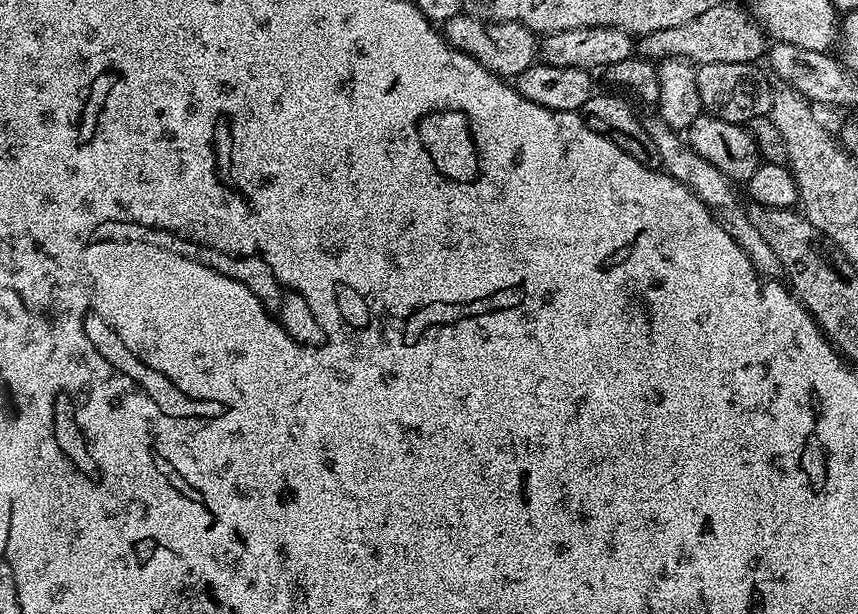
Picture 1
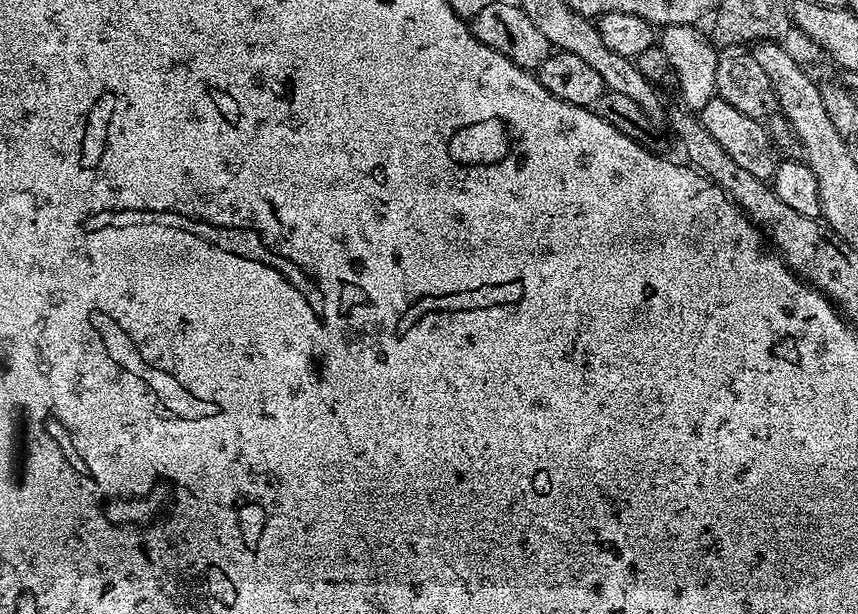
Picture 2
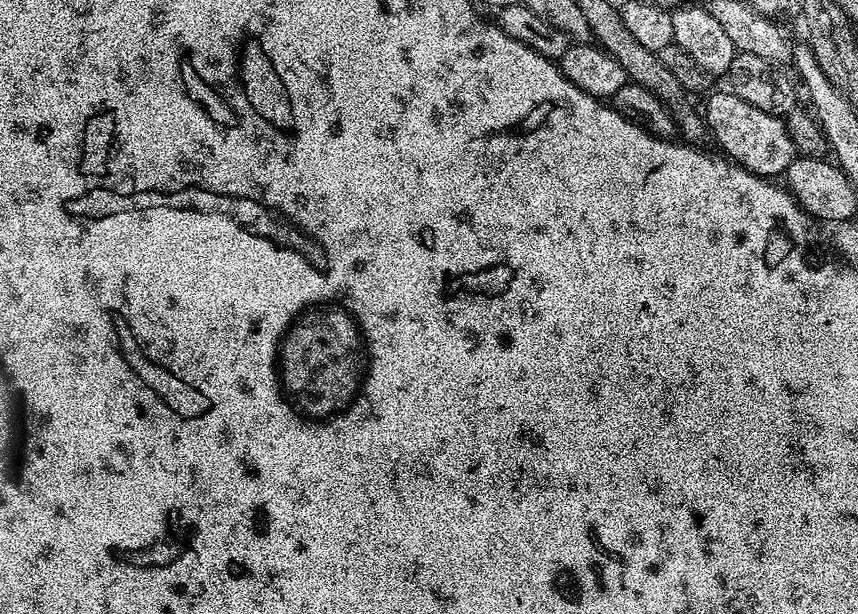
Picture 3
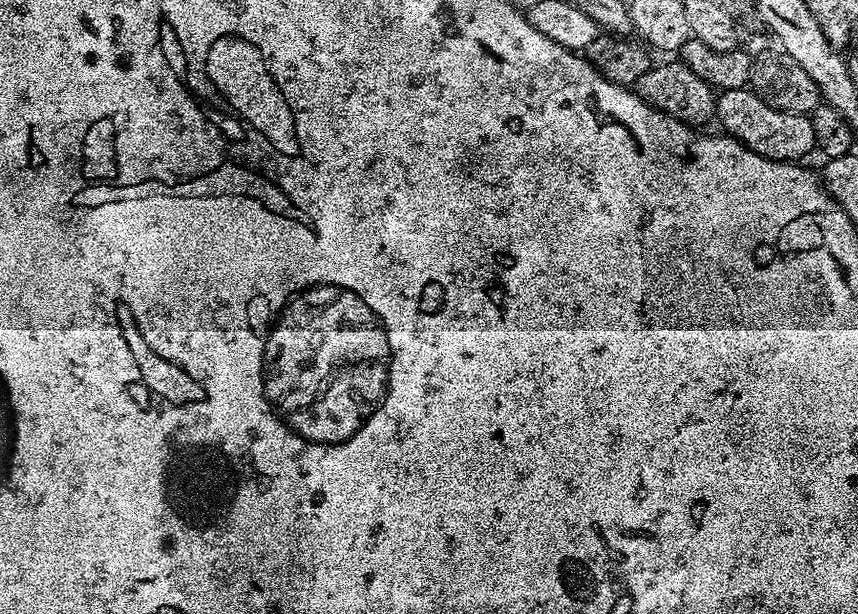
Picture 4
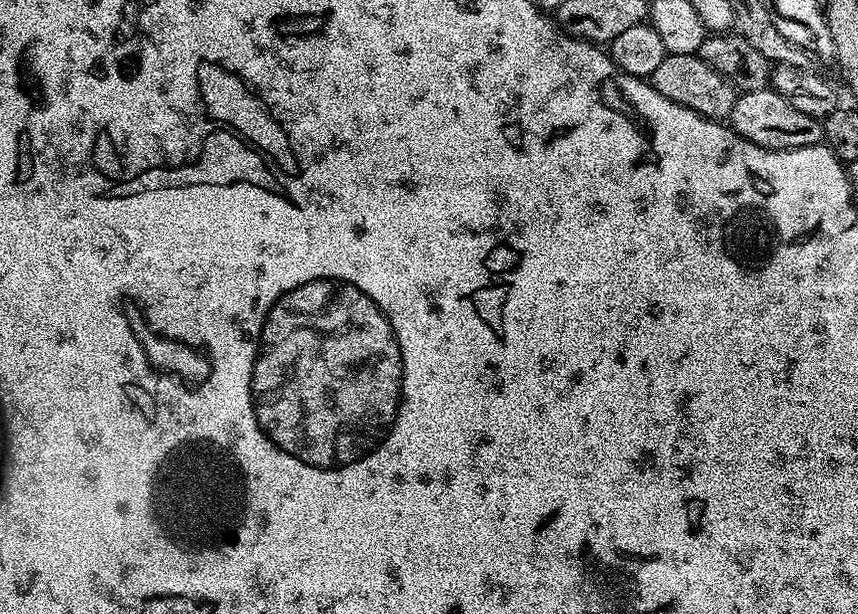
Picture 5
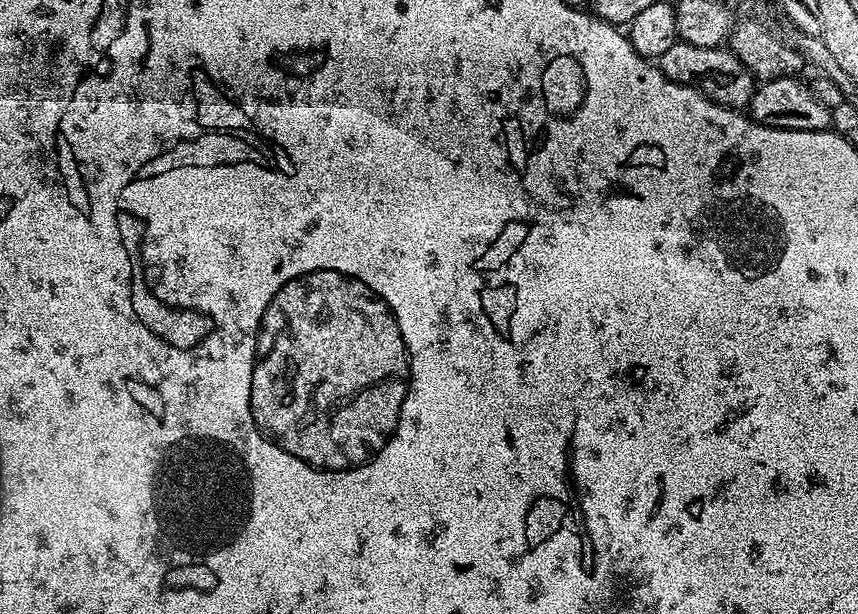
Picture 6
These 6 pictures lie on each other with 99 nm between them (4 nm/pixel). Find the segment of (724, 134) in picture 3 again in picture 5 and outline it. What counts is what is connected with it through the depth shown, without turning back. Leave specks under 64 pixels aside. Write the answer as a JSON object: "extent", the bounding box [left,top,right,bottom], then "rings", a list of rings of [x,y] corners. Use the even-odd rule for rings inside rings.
{"extent":[730,86,825,148],"rings":[[[771,86],[741,91],[734,102],[730,126],[742,138],[763,148],[801,148],[825,143],[825,125],[810,114],[802,114],[782,98]]]}

